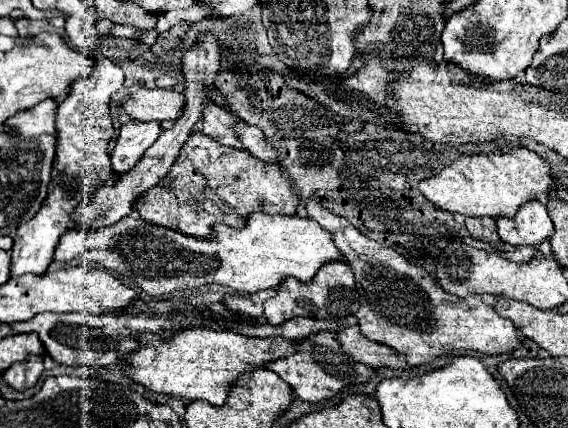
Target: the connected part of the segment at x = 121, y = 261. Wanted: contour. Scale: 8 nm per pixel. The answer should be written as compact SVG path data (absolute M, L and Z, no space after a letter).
M136 212L106 228L74 228L60 236L54 252L56 262L82 260L92 266L108 268L130 278L148 296L164 296L174 290L190 290L198 286L218 284L238 294L254 294L258 290L276 288L284 276L296 276L306 282L328 260L340 260L342 252L334 246L330 232L310 218L254 212L246 216L242 228L226 224L212 226L208 238L186 236L178 230L150 224Z

